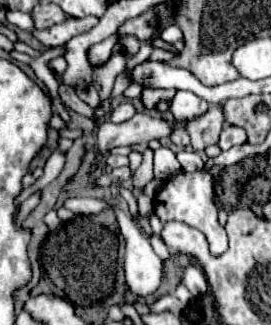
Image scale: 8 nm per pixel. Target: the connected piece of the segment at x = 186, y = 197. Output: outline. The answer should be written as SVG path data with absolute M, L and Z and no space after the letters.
M201 169L195 173L177 173L175 177L167 179L155 193L153 207L155 207L155 213L161 219L161 223L181 221L181 223L187 223L187 225L199 229L201 233L205 233L211 255L219 257L227 251L227 233L217 223L217 205L213 199L213 177L209 171Z

